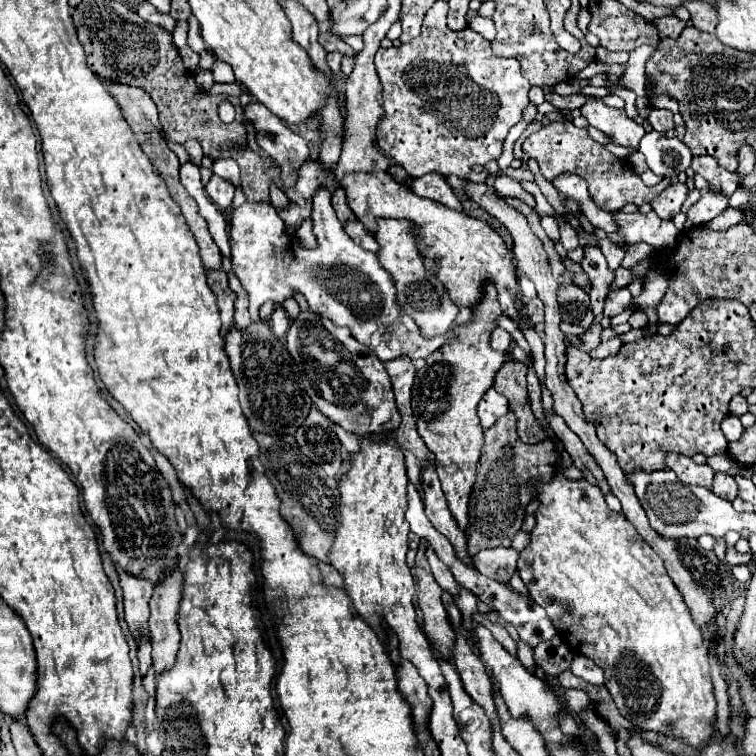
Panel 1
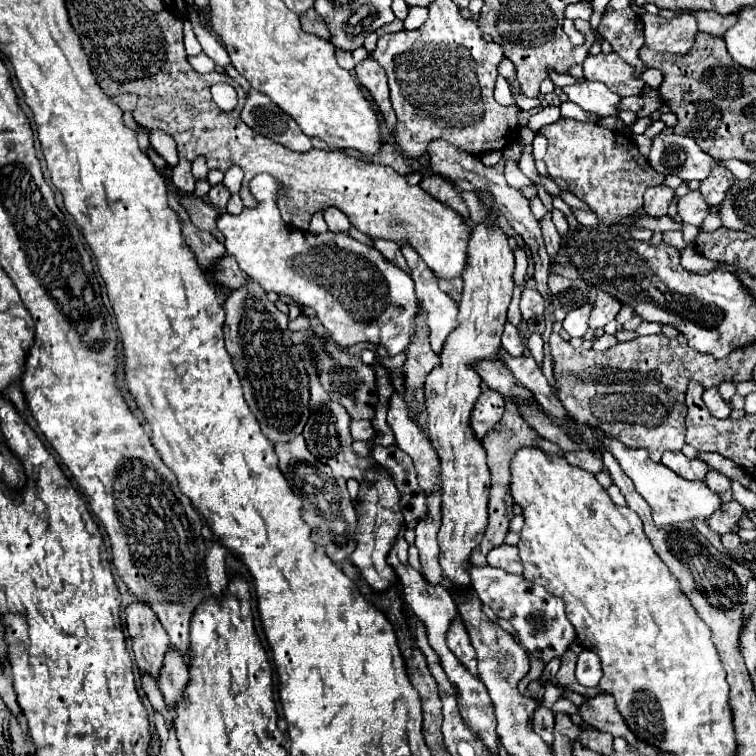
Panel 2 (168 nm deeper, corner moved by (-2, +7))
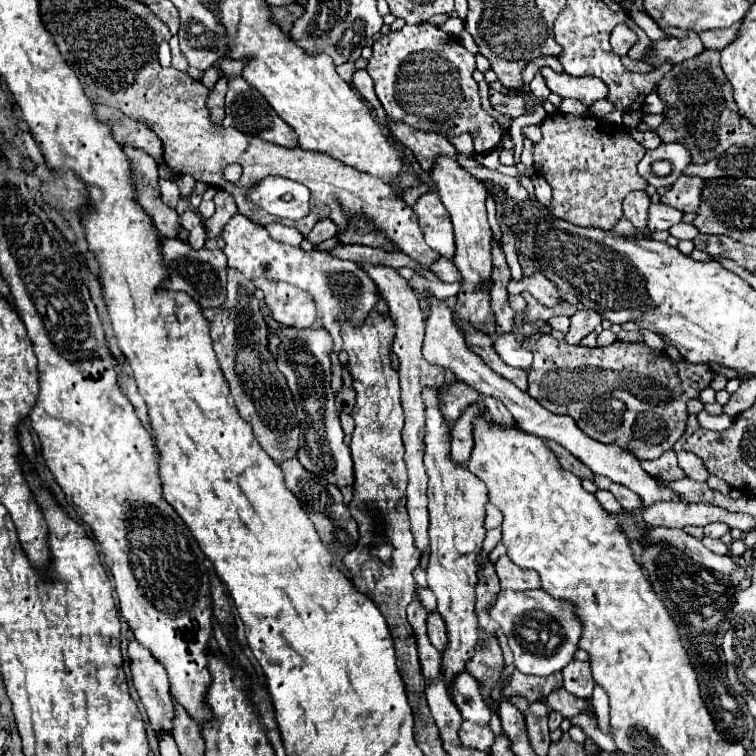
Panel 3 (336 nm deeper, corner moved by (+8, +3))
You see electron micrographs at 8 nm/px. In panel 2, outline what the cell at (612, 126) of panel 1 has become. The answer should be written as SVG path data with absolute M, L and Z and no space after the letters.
M583 82L583 84L565 86L563 92L569 96L571 102L579 104L585 112L591 112L591 114L595 114L599 118L619 114L621 98L615 92L611 92L605 84Z

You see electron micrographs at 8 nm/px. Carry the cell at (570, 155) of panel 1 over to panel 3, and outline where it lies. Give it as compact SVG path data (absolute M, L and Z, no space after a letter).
M555 112L541 122L541 132L543 138L541 142L535 144L535 172L543 176L553 188L549 214L555 218L569 220L571 224L611 230L623 216L621 212L623 198L631 190L647 188L647 182L637 174L637 164L643 158L645 148L639 142L635 142L625 128L613 128L591 116L573 116L573 114Z

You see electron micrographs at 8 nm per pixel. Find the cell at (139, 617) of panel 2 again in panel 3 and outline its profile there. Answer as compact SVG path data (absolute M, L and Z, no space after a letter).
M129 640L129 658L131 658L131 676L137 688L137 694L147 710L151 728L155 734L159 732L173 732L173 718L175 718L175 704L169 692L169 682L165 676L165 668L149 656L147 648L141 648L137 640Z

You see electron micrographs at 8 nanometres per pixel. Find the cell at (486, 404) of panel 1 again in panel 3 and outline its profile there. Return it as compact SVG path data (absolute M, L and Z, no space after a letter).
M473 404L473 408L467 408L463 416L451 428L451 460L455 464L461 464L461 466L467 464L471 456L471 448L473 448L471 422L473 422L473 416L479 416L481 412L485 412L485 408L481 404Z

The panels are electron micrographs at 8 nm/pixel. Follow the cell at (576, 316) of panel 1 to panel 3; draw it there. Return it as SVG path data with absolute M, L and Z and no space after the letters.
M535 272L533 276L523 278L521 282L523 282L525 290L531 292L533 298L537 298L543 306L549 306L551 308L551 306L557 306L559 304L561 296L557 292L557 286L553 282L549 282L541 272Z

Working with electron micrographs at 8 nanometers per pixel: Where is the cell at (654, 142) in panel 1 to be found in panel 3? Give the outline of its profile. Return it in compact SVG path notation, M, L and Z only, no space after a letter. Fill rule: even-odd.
M661 144L659 148L645 152L643 160L639 162L639 174L641 174L651 186L655 186L655 188L667 188L667 186L671 186L671 184L681 176L683 168L689 166L689 164L691 164L691 160L689 160L689 154L685 152L685 146L681 146L681 144ZM657 160L667 160L667 162L671 162L673 170L671 170L669 176L659 178L659 176L655 176L655 174L651 172L653 162L657 162Z

